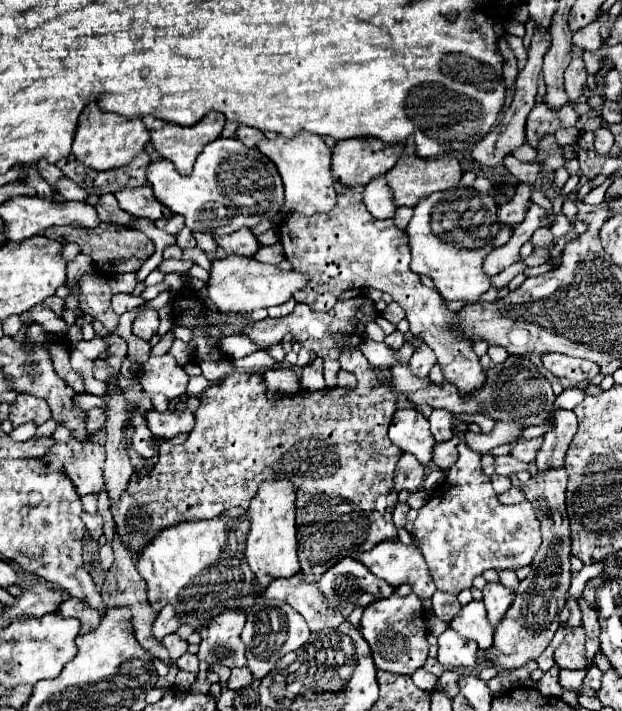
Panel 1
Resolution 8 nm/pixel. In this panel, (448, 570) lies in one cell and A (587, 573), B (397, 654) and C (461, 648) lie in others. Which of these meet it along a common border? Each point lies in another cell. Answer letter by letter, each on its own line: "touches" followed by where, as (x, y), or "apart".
A: apart
B: apart
C: apart

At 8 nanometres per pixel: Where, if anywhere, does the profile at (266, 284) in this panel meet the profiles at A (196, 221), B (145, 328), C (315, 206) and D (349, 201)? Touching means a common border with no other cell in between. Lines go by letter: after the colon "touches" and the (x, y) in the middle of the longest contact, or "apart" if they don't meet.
A: apart
B: apart
C: apart
D: touches (306, 282)

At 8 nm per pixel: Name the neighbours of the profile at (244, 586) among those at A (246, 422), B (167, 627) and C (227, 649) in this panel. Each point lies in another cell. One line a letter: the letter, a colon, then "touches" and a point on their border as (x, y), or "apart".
A: touches (245, 509)
B: touches (174, 609)
C: touches (220, 613)

